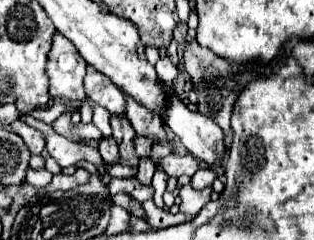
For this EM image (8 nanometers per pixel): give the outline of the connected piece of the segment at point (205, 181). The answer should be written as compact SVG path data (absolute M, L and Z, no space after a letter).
M199 169L195 175L193 175L193 181L191 181L191 187L193 189L205 189L209 187L213 181L215 181L215 171L213 169Z

